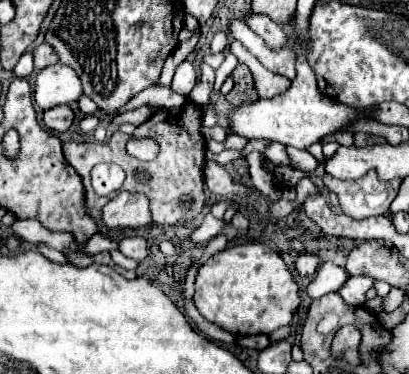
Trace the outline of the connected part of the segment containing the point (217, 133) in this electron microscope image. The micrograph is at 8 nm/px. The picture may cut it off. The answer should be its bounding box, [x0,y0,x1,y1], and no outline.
[203,125,227,141]

